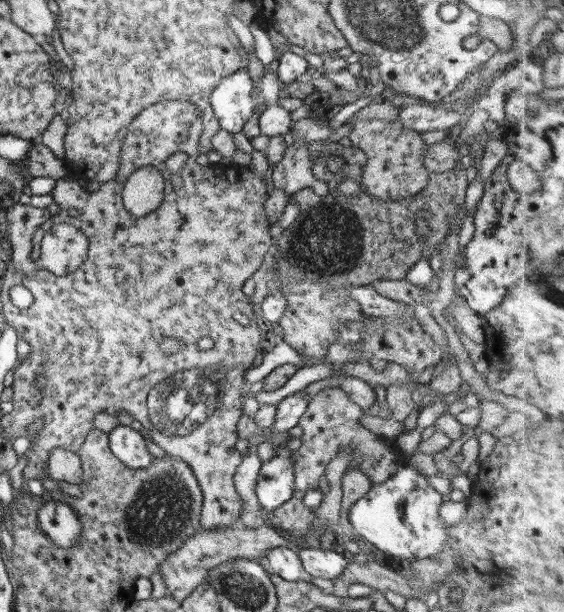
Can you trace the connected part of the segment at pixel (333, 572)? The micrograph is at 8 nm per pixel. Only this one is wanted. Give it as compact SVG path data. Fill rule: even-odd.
M301 549L297 553L300 568L311 578L321 577L336 581L348 563L343 556L330 550Z

